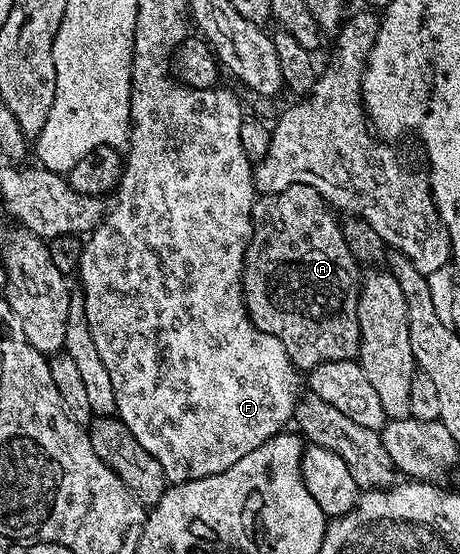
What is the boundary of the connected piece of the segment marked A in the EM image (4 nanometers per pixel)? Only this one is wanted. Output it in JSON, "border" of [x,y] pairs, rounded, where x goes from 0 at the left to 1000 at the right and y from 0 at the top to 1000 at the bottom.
{"border":[[[641,330],[635,336],[607,345],[600,350],[576,350],[557,356],[543,381],[546,415],[533,437],[533,457],[528,460],[528,478],[524,482],[524,545],[533,554],[533,565],[546,576],[559,596],[576,599],[585,606],[602,606],[611,621],[624,632],[626,641],[667,639],[685,625],[687,648],[717,650],[724,646],[770,648],[780,635],[780,587],[776,585],[774,549],[778,545],[778,518],[774,489],[763,489],[765,468],[754,453],[752,433],[746,430],[746,412],[739,403],[707,379],[704,363],[696,350],[676,336],[659,330]]]}

